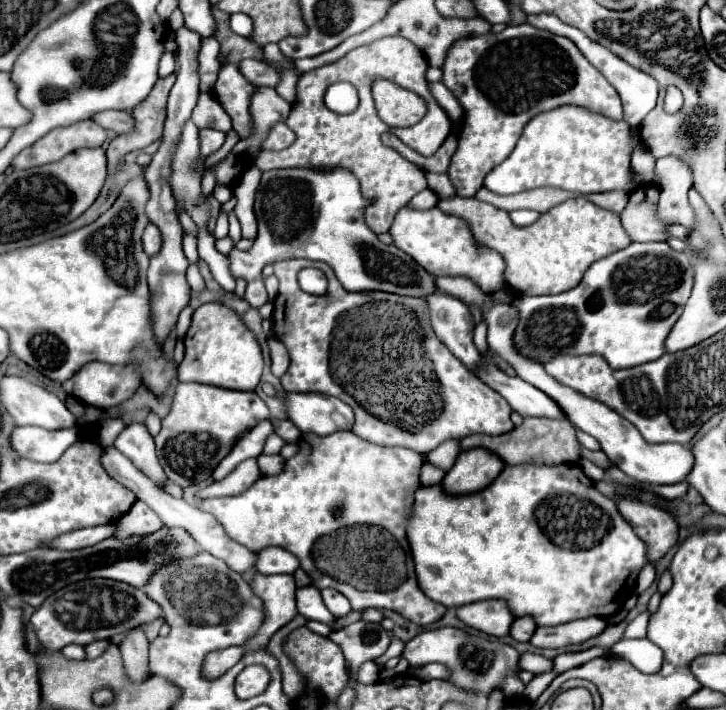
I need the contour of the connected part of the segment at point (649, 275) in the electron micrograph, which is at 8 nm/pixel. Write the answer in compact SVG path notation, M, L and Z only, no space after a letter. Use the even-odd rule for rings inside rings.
M665 241L651 243L631 243L629 247L611 253L595 261L581 283L559 295L541 297L517 297L513 305L519 311L519 325L513 335L515 349L533 361L547 363L557 355L603 355L609 367L627 369L637 367L663 355L663 339L679 319L685 301L689 299L693 287L693 269L689 255L673 251Z

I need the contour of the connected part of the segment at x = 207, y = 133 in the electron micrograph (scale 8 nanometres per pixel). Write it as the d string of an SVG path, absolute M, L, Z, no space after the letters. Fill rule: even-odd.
M201 129L201 131L199 131L199 141L201 141L201 145L199 145L201 155L203 155L203 157L209 157L211 153L215 153L215 151L223 145L225 133L213 131L213 129Z

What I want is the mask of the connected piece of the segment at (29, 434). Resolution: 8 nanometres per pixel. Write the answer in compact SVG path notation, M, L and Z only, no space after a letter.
M15 427L9 437L9 445L19 457L37 463L51 463L57 461L63 451L77 439L79 431L73 427L61 431L49 431L41 427Z

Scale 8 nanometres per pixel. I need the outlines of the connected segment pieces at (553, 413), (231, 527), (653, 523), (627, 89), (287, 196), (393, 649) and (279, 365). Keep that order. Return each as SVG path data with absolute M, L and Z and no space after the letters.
M487 363L487 373L483 371L479 379L489 387L493 387L497 393L501 393L507 399L507 403L513 407L513 411L517 411L523 417L531 415L547 419L565 419L563 409L559 409L559 405L551 397L547 397L547 393L523 381L521 377L505 375L491 363Z
M339 431L325 437L303 433L297 445L299 451L285 461L279 475L259 477L245 493L237 497L203 499L201 509L211 513L223 525L227 535L245 545L249 551L259 551L269 545L291 551L319 591L331 587L343 593L351 601L353 611L365 611L367 607L391 609L421 627L439 621L447 607L431 601L419 589L413 563L409 585L403 585L407 581L405 561L407 553L411 553L407 541L407 515L413 507L413 493L419 489L423 457L405 447L381 447L365 443L351 431Z
M633 497L617 499L617 507L633 527L633 531L647 543L649 561L657 563L679 541L679 525L663 509Z
M547 13L527 15L527 23L531 23L533 27L539 27L539 29L543 29L543 31L551 31L551 33L555 33L555 35L563 35L563 37L571 39L571 41L579 47L579 51L585 55L585 59L589 59L589 61L593 63L593 67L597 67L597 69L603 73L603 77L615 87L615 91L619 93L621 103L623 103L623 119L625 119L633 129L637 129L637 127L641 125L641 121L645 119L645 115L655 107L655 103L657 103L657 93L659 93L659 91L657 91L657 83L655 83L655 79L651 79L651 75L647 75L647 73L643 73L643 71L631 67L629 63L625 63L623 59L619 59L613 51L609 51L607 47L599 45L597 41L591 41L583 31L579 31L579 29L575 29L575 27L571 27L571 25L567 25L567 23L563 23L563 21L559 21L559 17L555 17L555 15L547 15Z
M279 169L263 173L255 197L259 223L255 243L249 251L231 249L227 255L231 275L247 281L247 301L255 307L263 305L267 301L263 267L293 257L309 257L327 263L347 291L387 291L411 297L435 293L437 285L431 273L395 245L379 243L377 235L369 231L363 221L365 205L367 201L361 197L359 181L343 169L325 173Z
M391 635L391 637L393 637L393 639L391 639L391 645L389 645L387 653L377 659L377 663L381 663L381 665L383 665L387 659L391 659L391 657L401 657L401 653L403 653L403 649L405 649L405 641L401 641L401 639L395 637L395 635Z
M270 337L268 340L270 359L271 359L271 372L277 376L283 376L290 364L289 355L284 344L275 337Z

